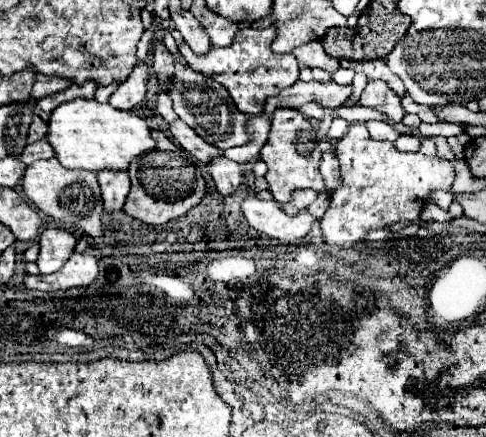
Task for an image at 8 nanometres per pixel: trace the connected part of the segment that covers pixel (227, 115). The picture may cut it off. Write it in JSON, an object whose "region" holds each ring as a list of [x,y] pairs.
{"region":[[[173,53],[173,61],[175,61],[175,75],[169,81],[169,89],[167,95],[173,101],[173,109],[175,113],[197,133],[201,135],[207,143],[215,145],[217,149],[225,151],[229,147],[235,145],[243,145],[247,143],[247,133],[245,133],[245,121],[247,115],[241,113],[233,101],[231,95],[227,93],[227,89],[223,85],[219,85],[217,81],[213,81],[211,77],[187,67],[181,63],[181,53]]]}

